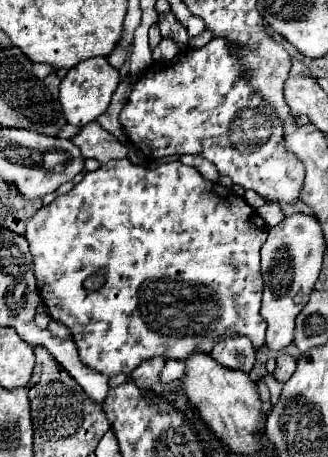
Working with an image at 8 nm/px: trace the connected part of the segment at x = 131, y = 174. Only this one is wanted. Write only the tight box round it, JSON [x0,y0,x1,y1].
[26,158,268,376]

